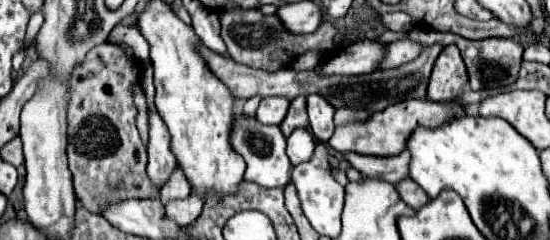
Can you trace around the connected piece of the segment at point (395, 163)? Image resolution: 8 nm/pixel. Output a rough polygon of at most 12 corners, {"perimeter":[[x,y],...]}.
{"perimeter":[[345,153],[365,177],[393,185],[409,177],[411,155],[369,157]]}

